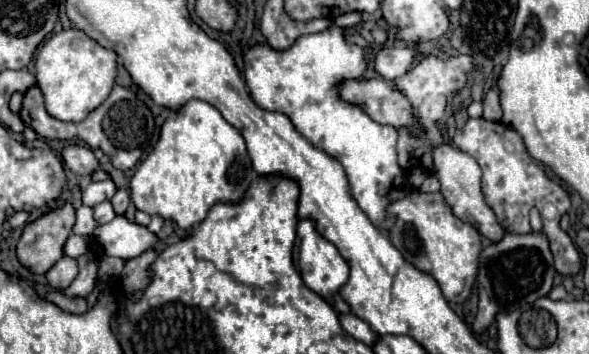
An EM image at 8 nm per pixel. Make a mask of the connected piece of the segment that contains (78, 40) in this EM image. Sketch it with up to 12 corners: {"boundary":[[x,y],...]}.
{"boundary":[[80,29],[36,55],[46,111],[84,121],[110,95],[116,53]]}

